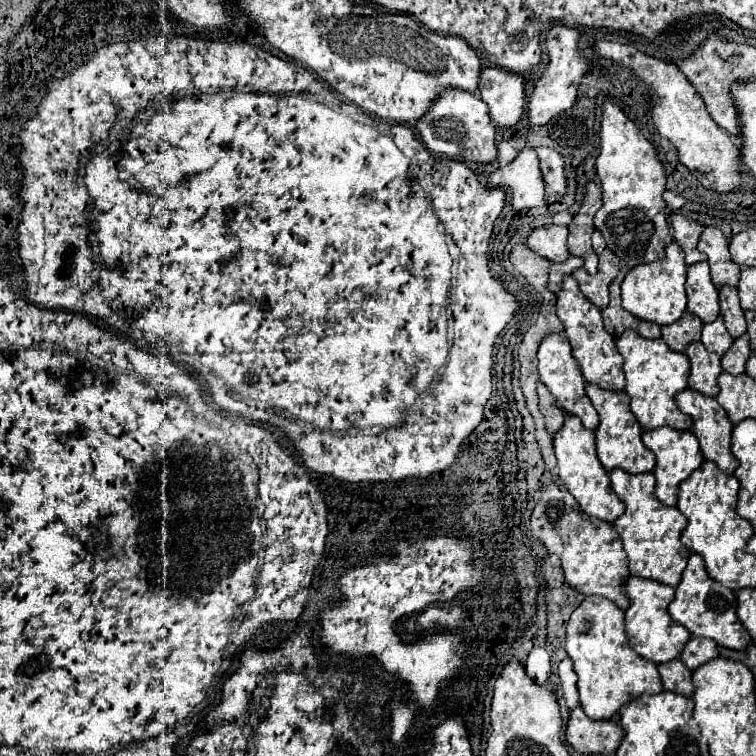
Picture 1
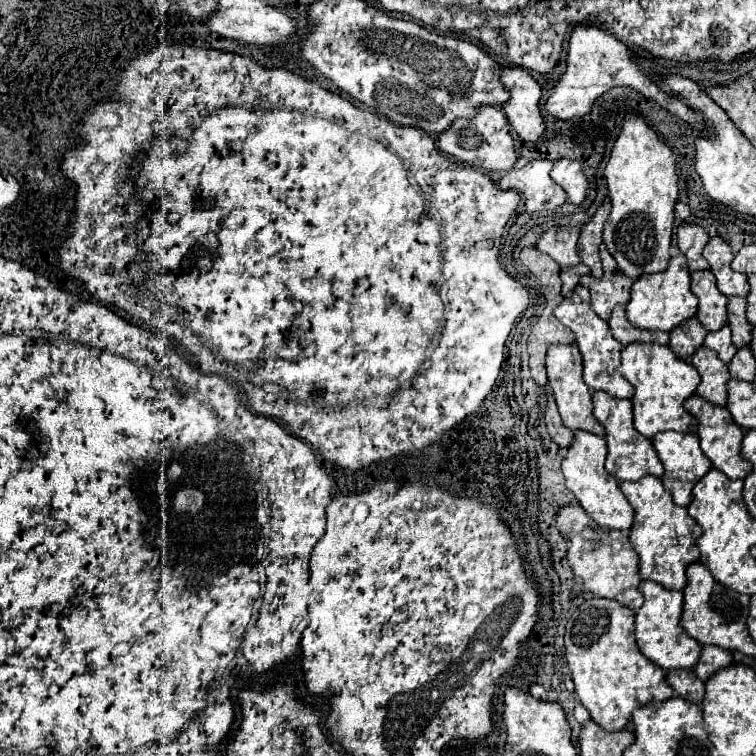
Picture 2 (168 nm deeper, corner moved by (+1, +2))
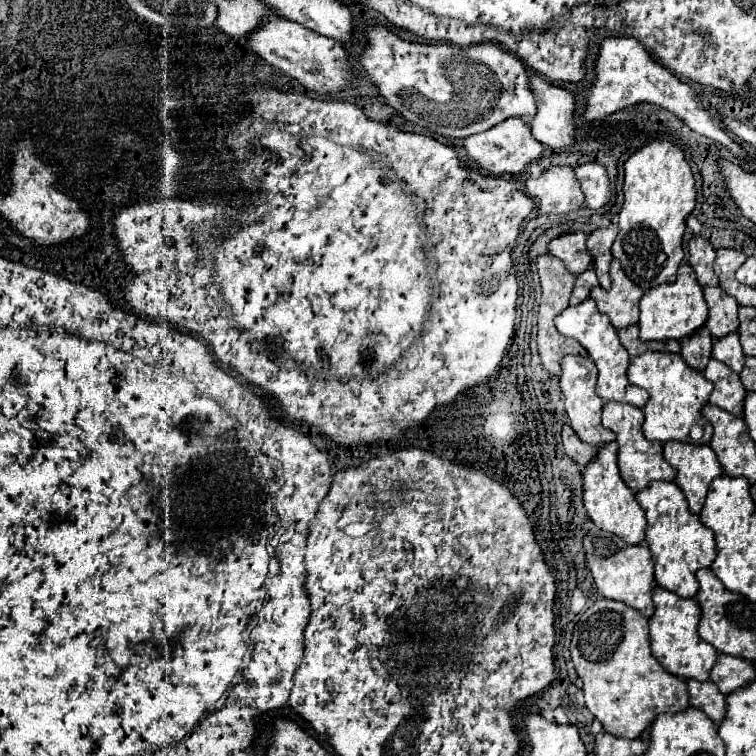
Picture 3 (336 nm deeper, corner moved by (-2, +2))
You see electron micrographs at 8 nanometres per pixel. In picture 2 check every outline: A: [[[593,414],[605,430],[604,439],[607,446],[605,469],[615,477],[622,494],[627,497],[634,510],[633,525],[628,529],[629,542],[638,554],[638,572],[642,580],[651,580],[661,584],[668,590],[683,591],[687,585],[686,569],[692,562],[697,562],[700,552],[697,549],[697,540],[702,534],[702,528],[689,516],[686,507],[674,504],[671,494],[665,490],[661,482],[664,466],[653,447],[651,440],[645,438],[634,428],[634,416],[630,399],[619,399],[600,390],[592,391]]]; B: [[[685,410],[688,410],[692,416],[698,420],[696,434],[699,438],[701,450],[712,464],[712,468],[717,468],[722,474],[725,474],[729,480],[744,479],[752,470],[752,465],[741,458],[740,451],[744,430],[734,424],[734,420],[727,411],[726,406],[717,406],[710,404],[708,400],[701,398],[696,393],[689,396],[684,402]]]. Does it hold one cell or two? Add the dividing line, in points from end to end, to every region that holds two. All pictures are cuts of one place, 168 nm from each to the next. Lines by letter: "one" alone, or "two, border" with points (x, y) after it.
A: two, border (659, 479), (655, 475), (645, 475), (635, 481), (618, 481)
B: one

